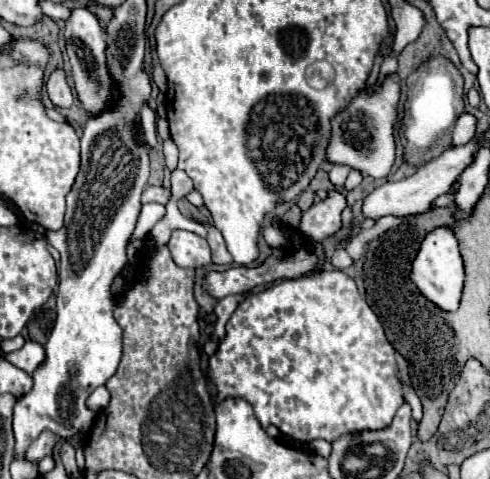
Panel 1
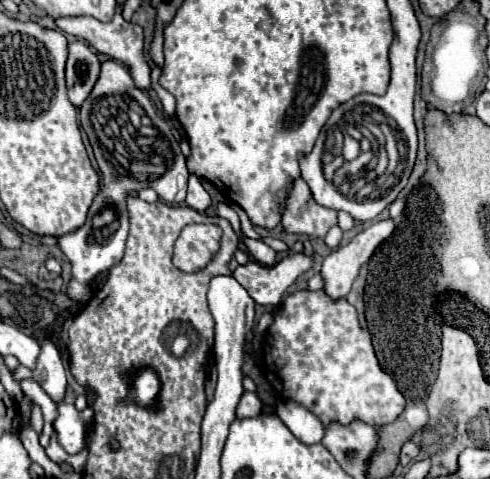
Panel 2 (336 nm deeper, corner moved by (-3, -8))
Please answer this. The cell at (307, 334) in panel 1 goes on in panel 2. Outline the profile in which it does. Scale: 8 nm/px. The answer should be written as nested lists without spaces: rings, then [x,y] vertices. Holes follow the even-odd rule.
[[[294,292],[284,304],[282,312],[274,310],[274,324],[268,328],[268,340],[264,348],[264,364],[268,366],[268,382],[288,400],[294,400],[314,412],[324,426],[332,420],[340,424],[348,424],[352,420],[362,420],[378,428],[380,424],[390,424],[396,416],[402,414],[406,402],[398,392],[396,382],[382,372],[368,330],[364,330],[358,322],[356,308],[346,300],[338,300],[336,304],[328,304],[324,300],[324,292]]]

